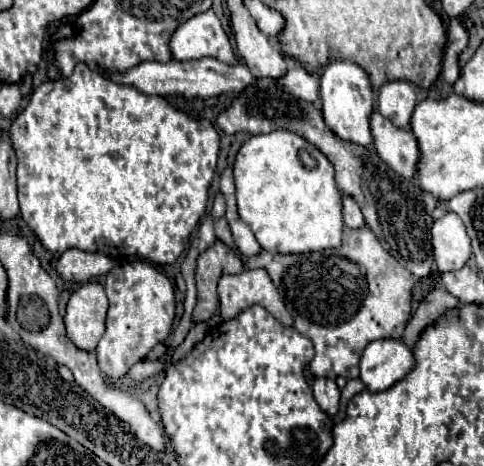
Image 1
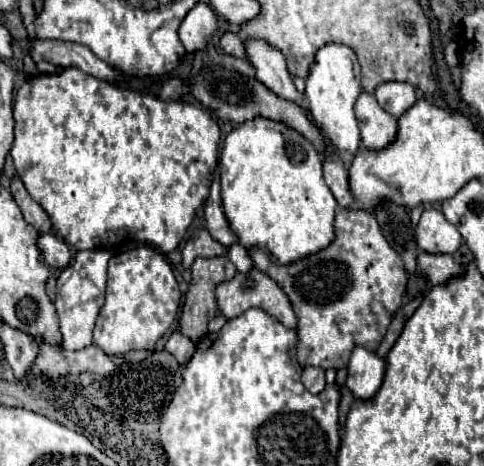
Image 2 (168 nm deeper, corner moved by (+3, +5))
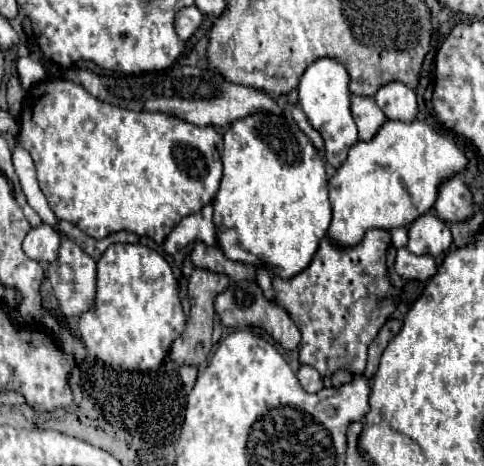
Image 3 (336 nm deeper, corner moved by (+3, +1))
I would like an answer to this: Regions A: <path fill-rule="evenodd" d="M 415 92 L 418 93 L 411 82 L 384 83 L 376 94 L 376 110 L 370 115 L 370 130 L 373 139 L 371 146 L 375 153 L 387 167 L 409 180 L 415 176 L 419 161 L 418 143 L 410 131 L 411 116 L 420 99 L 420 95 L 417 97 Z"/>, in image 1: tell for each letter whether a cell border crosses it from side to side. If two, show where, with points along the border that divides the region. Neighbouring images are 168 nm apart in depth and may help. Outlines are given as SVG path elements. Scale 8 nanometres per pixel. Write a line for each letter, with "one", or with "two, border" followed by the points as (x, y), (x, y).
A: two, border (376, 110), (396, 126), (409, 130)

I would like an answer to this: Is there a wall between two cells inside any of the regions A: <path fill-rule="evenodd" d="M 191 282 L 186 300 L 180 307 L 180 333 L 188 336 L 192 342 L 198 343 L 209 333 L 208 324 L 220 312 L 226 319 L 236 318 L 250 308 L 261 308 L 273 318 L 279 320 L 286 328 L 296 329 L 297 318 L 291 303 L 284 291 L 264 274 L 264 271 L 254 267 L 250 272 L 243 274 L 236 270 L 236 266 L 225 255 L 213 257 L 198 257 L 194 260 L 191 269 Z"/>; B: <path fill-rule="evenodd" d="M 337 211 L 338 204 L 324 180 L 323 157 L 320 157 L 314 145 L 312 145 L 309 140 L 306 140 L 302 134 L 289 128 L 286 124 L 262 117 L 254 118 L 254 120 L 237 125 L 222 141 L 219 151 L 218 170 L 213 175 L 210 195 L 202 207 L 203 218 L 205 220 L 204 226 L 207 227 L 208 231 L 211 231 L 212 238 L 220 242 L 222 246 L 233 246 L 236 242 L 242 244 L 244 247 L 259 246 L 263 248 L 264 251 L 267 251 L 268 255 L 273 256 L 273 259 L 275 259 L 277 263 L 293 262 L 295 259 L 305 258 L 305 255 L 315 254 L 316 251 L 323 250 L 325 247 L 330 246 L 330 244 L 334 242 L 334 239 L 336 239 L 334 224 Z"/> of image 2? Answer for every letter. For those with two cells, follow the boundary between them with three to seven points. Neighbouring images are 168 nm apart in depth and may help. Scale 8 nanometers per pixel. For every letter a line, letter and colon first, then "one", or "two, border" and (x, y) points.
A: two, border (238, 272), (229, 279), (222, 281), (214, 289), (215, 305), (218, 311)
B: two, border (217, 171), (220, 181), (222, 209), (238, 241)

